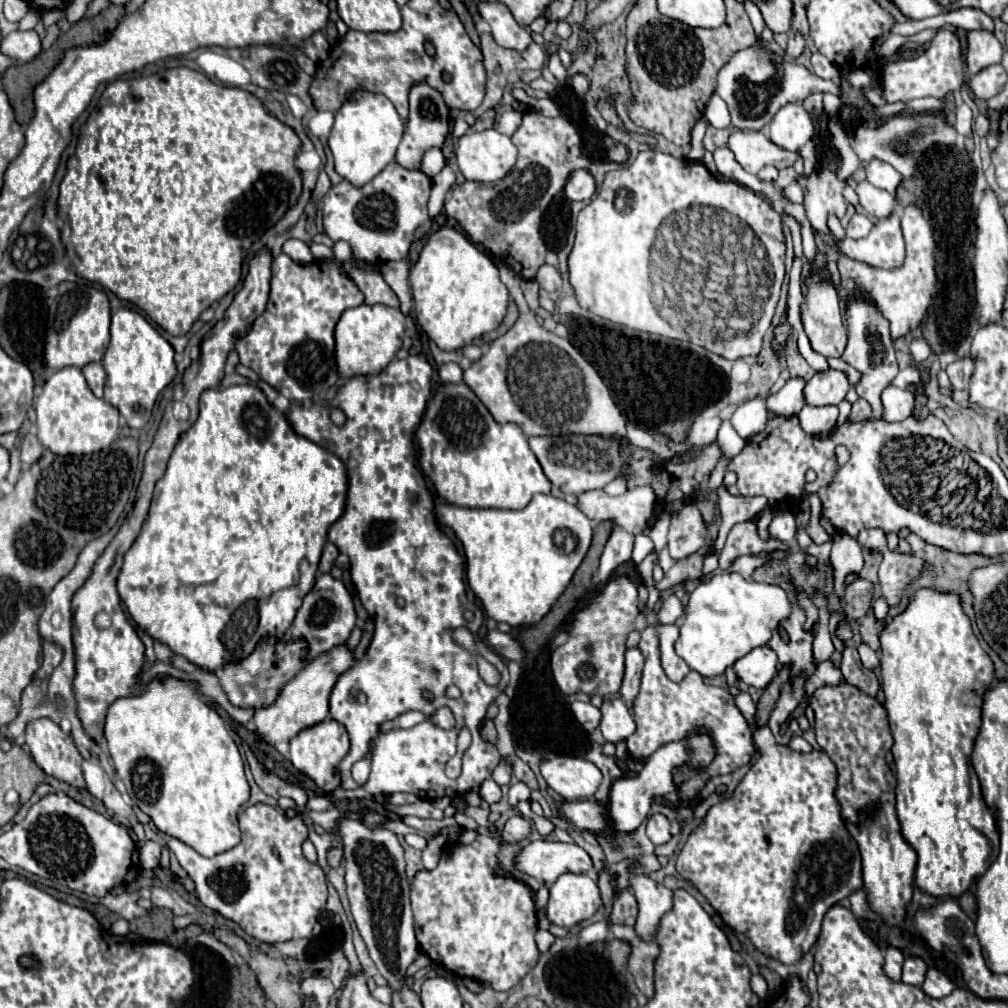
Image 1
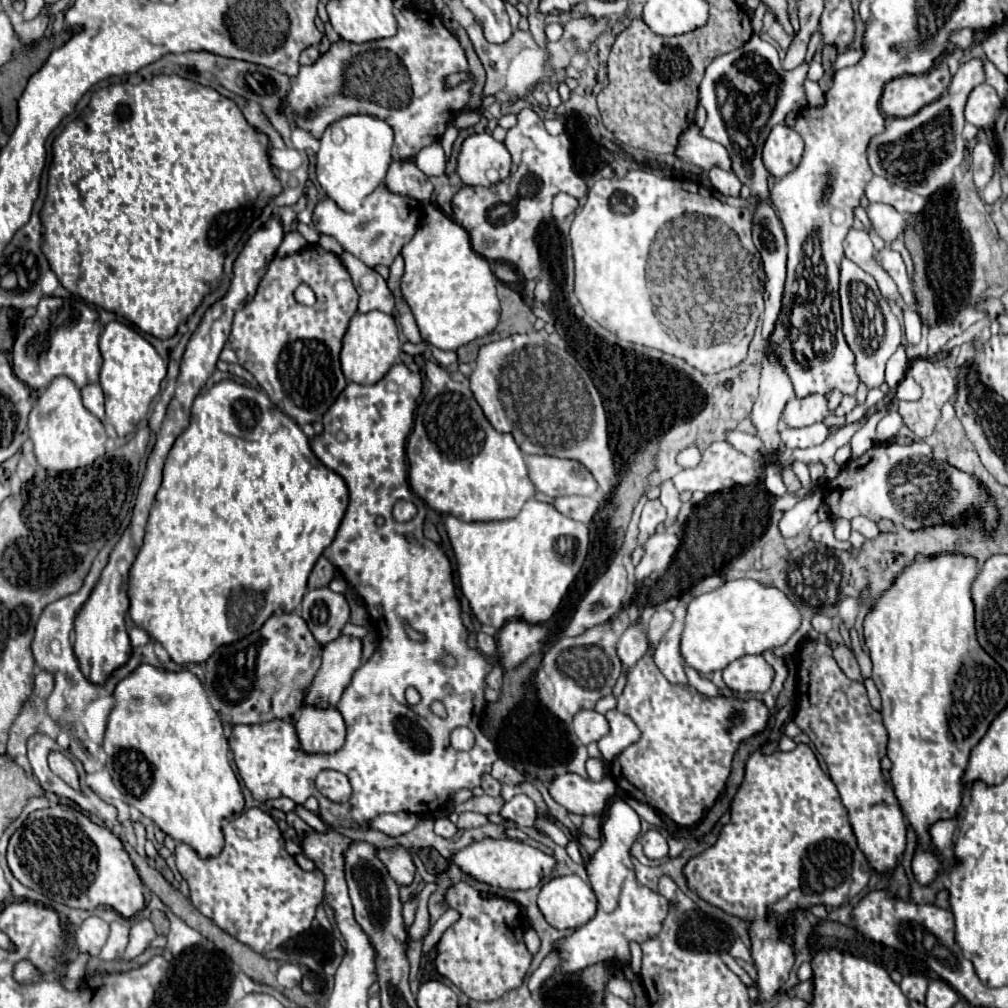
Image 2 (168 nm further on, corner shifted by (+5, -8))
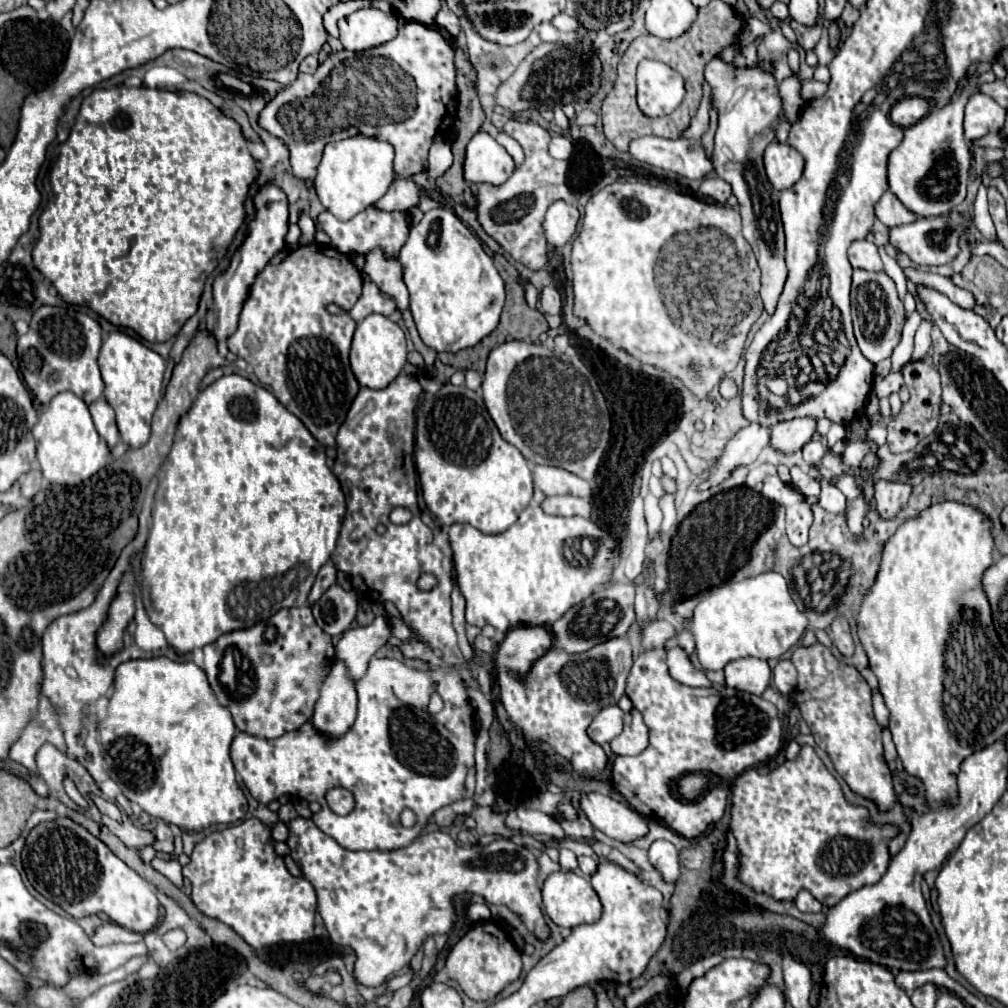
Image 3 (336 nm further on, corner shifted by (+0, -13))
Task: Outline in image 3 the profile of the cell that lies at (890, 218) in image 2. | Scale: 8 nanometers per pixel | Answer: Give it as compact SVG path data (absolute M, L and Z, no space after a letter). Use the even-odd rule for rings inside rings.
M950 212L948 218L920 218L916 222L890 228L888 242L916 264L944 264L958 254L958 240L962 238L966 226L968 222L958 212Z

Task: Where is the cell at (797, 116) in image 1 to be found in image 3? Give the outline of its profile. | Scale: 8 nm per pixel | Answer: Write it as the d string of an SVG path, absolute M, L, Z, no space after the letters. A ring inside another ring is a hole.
M774 140L764 152L766 176L776 190L794 186L804 170L804 156L786 142Z

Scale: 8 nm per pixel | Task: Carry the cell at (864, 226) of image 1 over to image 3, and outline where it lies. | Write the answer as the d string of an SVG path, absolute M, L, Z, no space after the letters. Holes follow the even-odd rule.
M854 240L848 248L848 260L854 268L862 268L868 272L882 272L882 260L874 242Z

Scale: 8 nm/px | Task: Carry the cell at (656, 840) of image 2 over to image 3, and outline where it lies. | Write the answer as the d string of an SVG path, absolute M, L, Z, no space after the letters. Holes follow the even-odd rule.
M668 840L652 842L648 850L648 858L650 858L650 864L662 872L666 882L678 880L680 864L678 864L678 850L674 844L670 844Z

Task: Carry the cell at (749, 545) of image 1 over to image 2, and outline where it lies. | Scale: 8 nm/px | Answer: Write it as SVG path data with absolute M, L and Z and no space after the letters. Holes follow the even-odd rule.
M683 597L677 605L677 609L673 611L675 615L675 623L673 627L663 635L661 643L655 647L655 665L659 667L659 671L667 677L669 683L681 683L687 685L687 675L683 671L683 659L679 653L679 639L683 633L683 621L685 621L685 609L687 603L691 601L691 597Z

